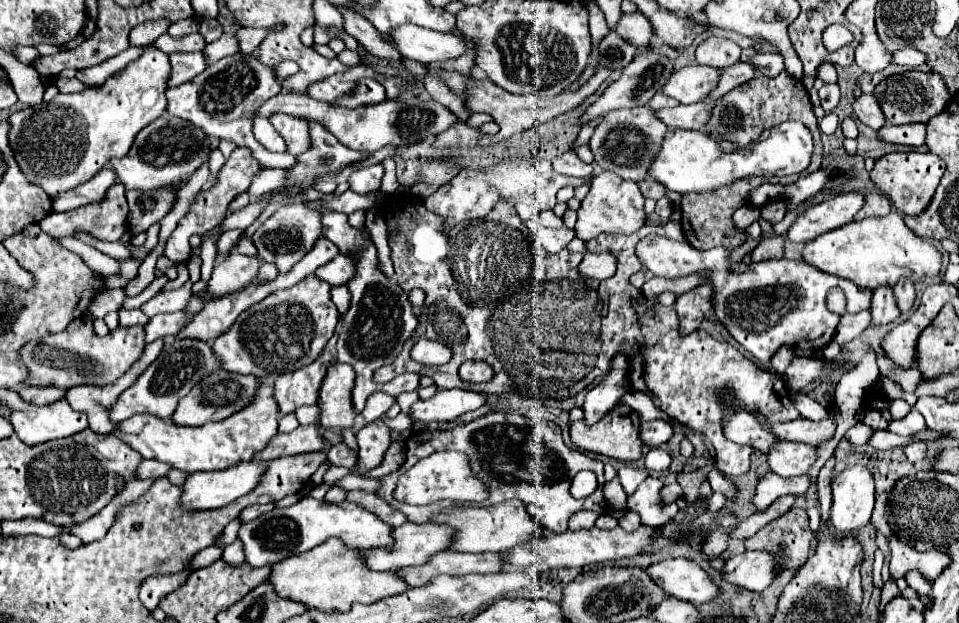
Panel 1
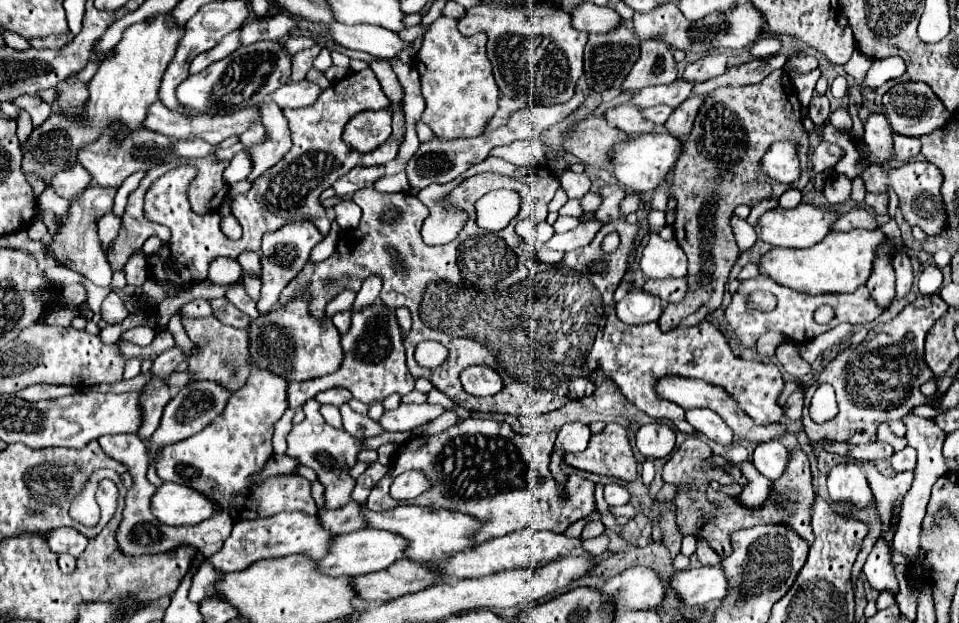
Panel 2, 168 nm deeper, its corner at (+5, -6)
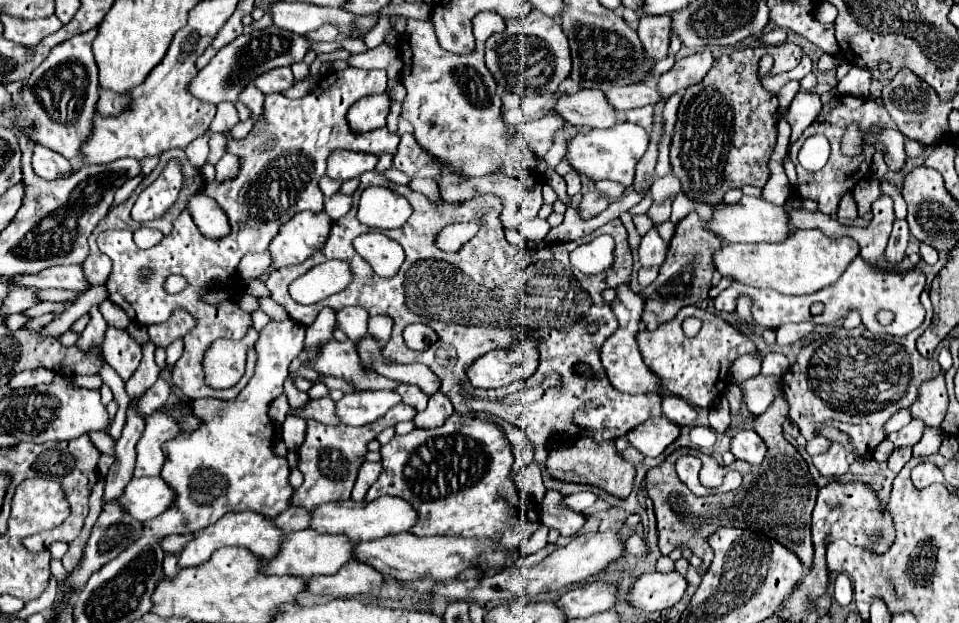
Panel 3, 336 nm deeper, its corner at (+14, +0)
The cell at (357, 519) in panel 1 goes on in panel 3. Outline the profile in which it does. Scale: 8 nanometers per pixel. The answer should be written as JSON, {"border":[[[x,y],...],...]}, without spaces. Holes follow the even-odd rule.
{"border":[[[254,511],[230,513],[230,515],[220,517],[216,523],[204,527],[192,535],[192,539],[186,543],[186,547],[178,553],[178,565],[180,567],[196,567],[196,563],[204,563],[204,559],[208,559],[208,555],[212,555],[216,549],[232,547],[232,545],[244,547],[264,559],[264,557],[272,555],[272,551],[276,551],[276,543],[280,543],[282,537],[284,537],[284,533],[272,525],[270,517],[256,515]]]}

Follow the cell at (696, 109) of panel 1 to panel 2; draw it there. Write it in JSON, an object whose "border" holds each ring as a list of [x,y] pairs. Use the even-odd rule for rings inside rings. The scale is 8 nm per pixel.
{"border":[[[629,103],[627,105],[619,105],[615,109],[609,109],[605,113],[605,119],[611,125],[615,125],[621,131],[631,133],[631,135],[637,135],[637,133],[639,135],[641,133],[663,133],[665,131],[665,125],[655,125],[655,123],[647,121],[641,115],[641,111],[637,107],[633,107],[633,105],[629,105]]]}

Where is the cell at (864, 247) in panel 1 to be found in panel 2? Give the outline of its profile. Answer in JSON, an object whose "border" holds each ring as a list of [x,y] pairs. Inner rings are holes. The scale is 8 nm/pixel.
{"border":[[[851,229],[847,233],[829,233],[823,241],[819,241],[813,247],[807,249],[771,249],[769,253],[763,255],[759,261],[761,273],[767,273],[773,277],[777,283],[803,291],[803,293],[853,293],[857,287],[865,285],[867,279],[871,277],[873,261],[877,259],[877,249],[887,241],[887,235],[881,229],[869,231],[869,229]]]}

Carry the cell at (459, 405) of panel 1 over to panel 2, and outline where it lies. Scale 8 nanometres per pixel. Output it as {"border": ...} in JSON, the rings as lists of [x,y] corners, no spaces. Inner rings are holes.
{"border":[[[399,405],[395,411],[385,411],[379,423],[385,431],[413,431],[415,427],[427,425],[443,413],[445,409],[441,405]]]}

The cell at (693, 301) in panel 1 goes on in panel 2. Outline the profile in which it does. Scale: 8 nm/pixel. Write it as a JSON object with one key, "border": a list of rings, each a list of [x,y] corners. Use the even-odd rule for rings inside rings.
{"border":[[[783,69],[773,71],[757,85],[719,87],[701,105],[691,137],[685,143],[685,157],[677,163],[673,185],[669,189],[669,197],[677,201],[673,233],[689,257],[689,291],[681,303],[667,305],[663,309],[659,319],[659,327],[663,331],[671,331],[679,325],[699,325],[709,313],[721,307],[729,271],[739,257],[735,233],[729,223],[735,207],[753,207],[763,199],[777,199],[789,189],[789,185],[781,185],[779,181],[773,181],[771,185],[769,177],[761,177],[757,173],[761,153],[765,153],[765,149],[779,139],[797,141],[801,179],[793,183],[793,189],[801,191],[811,179],[809,133],[801,123],[801,103],[797,91]]]}

